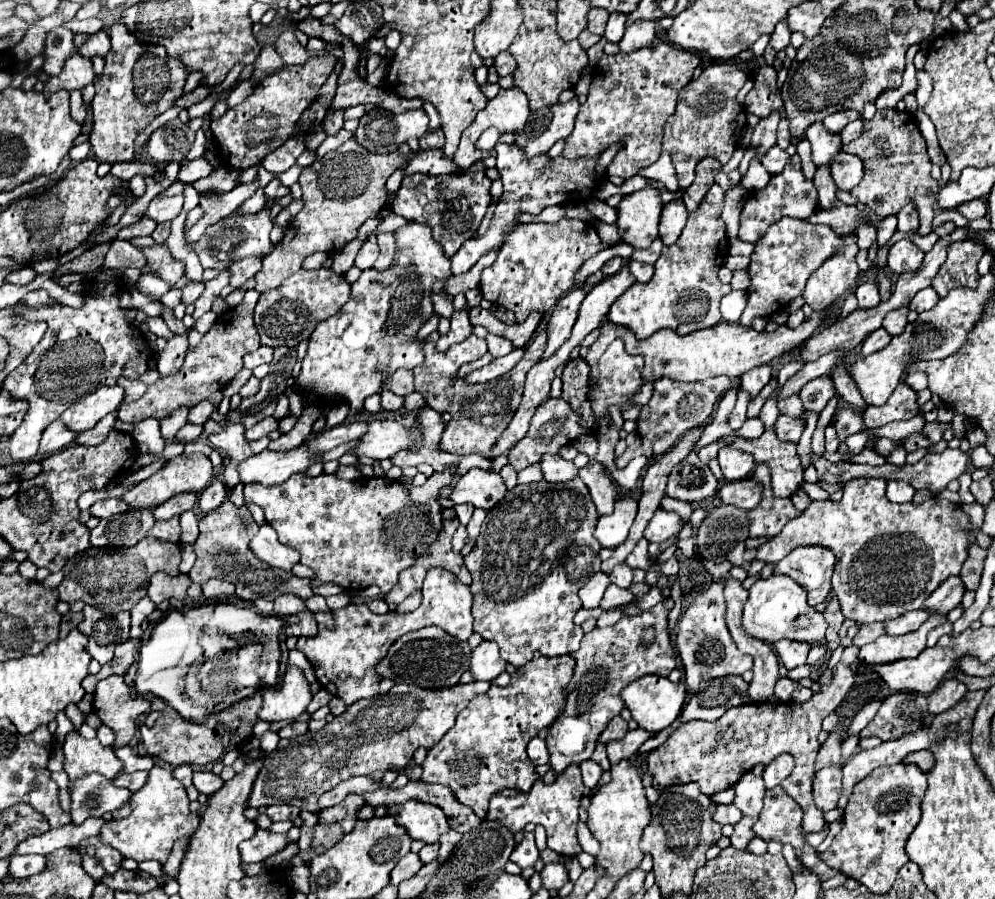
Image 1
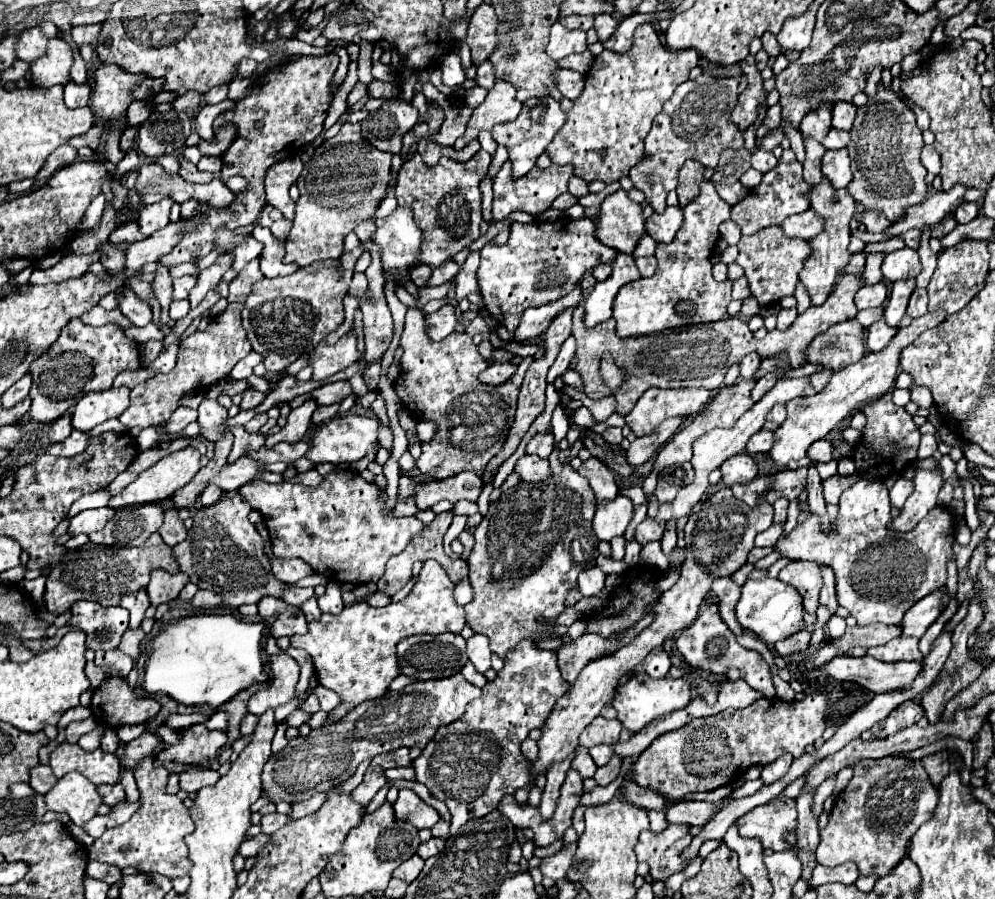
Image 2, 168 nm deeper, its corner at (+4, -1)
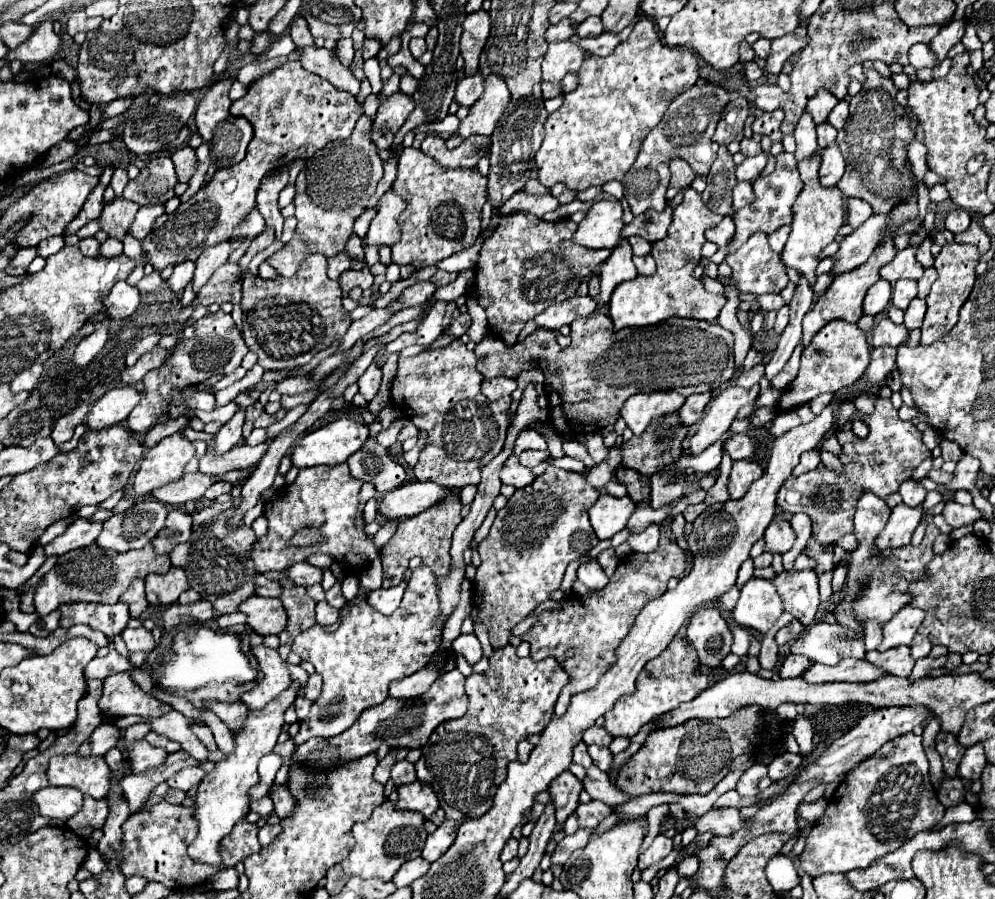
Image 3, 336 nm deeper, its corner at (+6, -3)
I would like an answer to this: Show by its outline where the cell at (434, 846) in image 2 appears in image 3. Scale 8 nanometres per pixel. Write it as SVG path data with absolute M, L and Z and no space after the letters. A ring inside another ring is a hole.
M514 645L494 651L490 669L482 675L472 673L466 679L466 693L470 697L468 713L436 727L416 763L418 781L434 789L440 807L446 811L444 823L428 835L422 849L422 857L428 863L434 863L452 845L464 819L482 817L492 807L494 795L506 779L508 763L516 761L516 745L548 725L548 719L554 715L556 699L568 681L568 673L554 657L542 661L532 661L530 657L522 659L516 655Z

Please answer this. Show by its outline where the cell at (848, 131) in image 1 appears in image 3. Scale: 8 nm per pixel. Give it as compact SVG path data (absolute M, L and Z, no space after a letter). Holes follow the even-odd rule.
M822 123L818 125L818 147L826 149L828 145L832 145L836 141L836 129L830 123Z

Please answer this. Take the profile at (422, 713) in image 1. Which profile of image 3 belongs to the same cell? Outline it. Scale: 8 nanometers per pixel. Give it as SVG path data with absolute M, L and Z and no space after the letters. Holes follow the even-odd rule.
M456 669L456 671L440 675L424 695L420 695L412 701L400 701L400 699L388 697L384 703L380 703L376 707L368 707L358 717L358 721L352 727L348 727L344 733L340 733L336 737L308 739L304 745L296 747L292 757L302 761L304 767L310 765L310 769L316 769L316 771L326 771L326 769L332 771L332 769L338 769L342 765L348 765L348 763L360 759L360 757L374 753L380 745L392 747L392 737L394 737L394 747L420 749L428 743L432 731L440 723L466 715L468 695L464 691L464 681L466 681L464 675Z

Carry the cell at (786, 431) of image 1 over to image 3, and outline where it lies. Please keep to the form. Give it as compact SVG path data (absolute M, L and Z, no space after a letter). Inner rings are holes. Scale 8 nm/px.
M736 435L736 437L726 441L726 449L734 461L736 459L748 459L748 457L756 455L758 441L750 435Z

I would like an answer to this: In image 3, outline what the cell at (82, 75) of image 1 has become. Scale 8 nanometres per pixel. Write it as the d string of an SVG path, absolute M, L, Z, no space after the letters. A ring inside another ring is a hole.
M40 23L28 43L22 43L16 51L6 55L8 61L18 59L20 63L50 63L60 49L60 37L52 31L52 23Z

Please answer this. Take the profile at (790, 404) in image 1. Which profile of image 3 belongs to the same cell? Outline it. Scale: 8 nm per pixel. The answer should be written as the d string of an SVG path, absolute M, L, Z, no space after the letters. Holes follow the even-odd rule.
M760 407L752 413L752 425L754 427L766 427L776 417L776 409L772 407Z

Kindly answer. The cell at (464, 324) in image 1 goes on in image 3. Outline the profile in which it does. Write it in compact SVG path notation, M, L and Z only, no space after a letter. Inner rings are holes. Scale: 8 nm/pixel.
M436 301L432 305L432 309L428 311L428 315L420 321L416 331L402 333L398 339L394 339L392 343L386 345L386 350L378 365L382 367L391 353L398 353L398 351L402 351L408 345L414 345L414 343L430 345L432 341L436 341L442 335L442 319L444 319L444 315L446 315L446 303L444 301Z

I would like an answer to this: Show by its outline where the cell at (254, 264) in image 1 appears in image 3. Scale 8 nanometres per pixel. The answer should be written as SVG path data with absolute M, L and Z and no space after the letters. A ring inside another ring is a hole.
M252 211L248 215L248 219L244 219L244 223L238 227L238 233L240 233L240 239L248 239L248 241L254 241L260 233L264 231L264 219L262 215L256 211Z

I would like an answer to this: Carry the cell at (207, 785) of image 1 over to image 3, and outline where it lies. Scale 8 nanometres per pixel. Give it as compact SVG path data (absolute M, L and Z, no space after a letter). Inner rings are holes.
M186 767L186 769L178 771L172 779L168 779L168 785L170 785L172 789L190 791L190 789L196 787L204 777L206 777L206 771L204 771L202 767Z

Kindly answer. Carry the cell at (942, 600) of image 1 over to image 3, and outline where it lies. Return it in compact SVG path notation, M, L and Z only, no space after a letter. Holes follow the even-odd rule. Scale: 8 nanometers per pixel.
M904 607L904 611L900 611L900 615L896 615L896 619L890 619L890 623L886 623L882 627L884 639L882 645L878 647L878 651L886 651L898 645L912 645L912 639L918 631L918 627L924 621L924 611L918 607Z

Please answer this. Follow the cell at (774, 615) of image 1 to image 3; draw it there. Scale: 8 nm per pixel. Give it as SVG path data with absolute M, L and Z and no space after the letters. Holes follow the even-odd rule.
M752 577L742 589L736 609L732 611L734 621L740 627L754 629L766 635L774 623L784 613L784 601L780 599L776 587L768 579Z

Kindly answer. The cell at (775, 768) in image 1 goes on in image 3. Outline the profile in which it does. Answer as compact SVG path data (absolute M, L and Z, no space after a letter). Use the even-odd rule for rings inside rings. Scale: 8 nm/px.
M780 753L772 759L772 763L768 765L768 777L772 781L780 781L784 777L788 777L792 771L796 771L796 767L800 767L800 763L804 761L802 755L794 755L794 753Z

